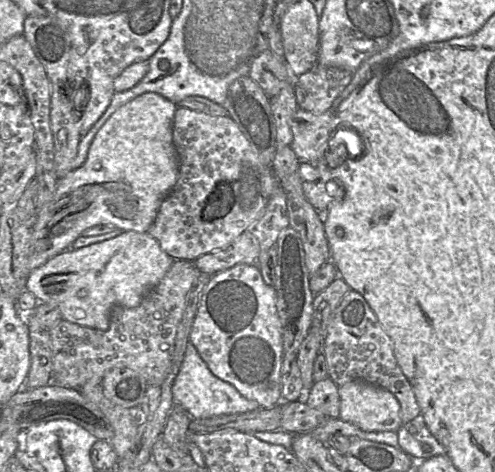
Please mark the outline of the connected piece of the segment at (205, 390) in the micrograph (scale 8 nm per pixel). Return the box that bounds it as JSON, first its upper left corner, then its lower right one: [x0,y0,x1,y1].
[172,342,260,419]

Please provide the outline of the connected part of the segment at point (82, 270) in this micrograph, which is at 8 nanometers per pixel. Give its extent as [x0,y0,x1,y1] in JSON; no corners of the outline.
[26,231,173,331]

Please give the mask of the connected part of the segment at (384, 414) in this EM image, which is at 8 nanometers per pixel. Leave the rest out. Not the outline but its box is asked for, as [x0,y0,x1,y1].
[338,381,402,431]

